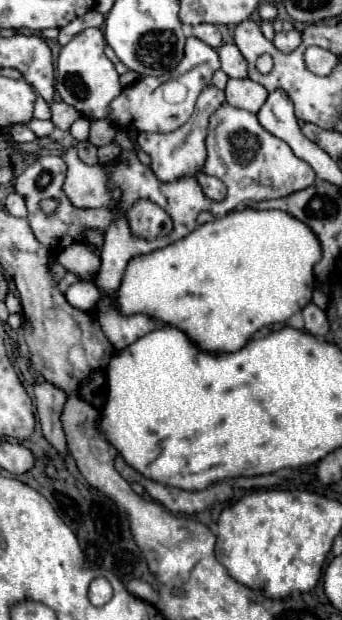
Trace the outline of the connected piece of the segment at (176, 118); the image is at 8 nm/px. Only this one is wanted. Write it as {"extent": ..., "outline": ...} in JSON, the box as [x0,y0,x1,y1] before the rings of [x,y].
{"extent":[107,36,221,134],"outline":[[[191,36],[187,38],[187,44],[185,44],[185,58],[173,72],[169,72],[169,80],[163,82],[163,78],[145,76],[145,78],[139,78],[135,84],[125,86],[121,94],[109,104],[107,120],[123,130],[135,128],[137,132],[169,134],[181,128],[189,120],[189,116],[193,114],[197,96],[211,84],[211,76],[215,70],[219,70],[219,66],[221,62],[219,62],[217,50]]]}

